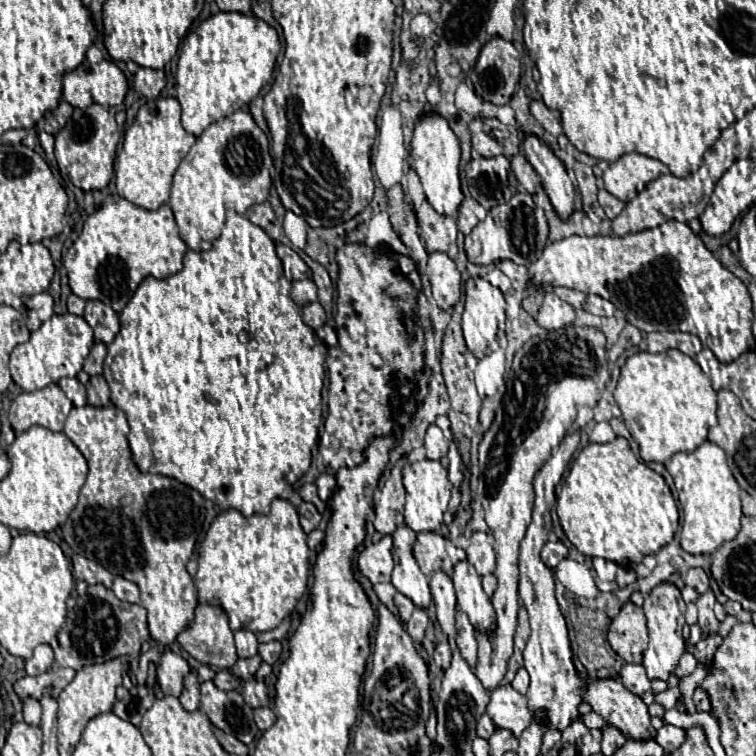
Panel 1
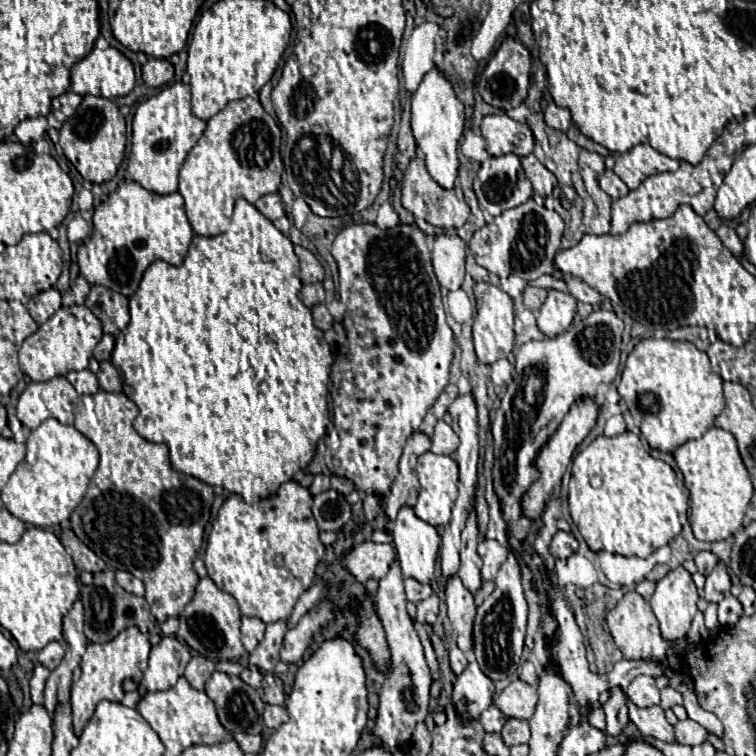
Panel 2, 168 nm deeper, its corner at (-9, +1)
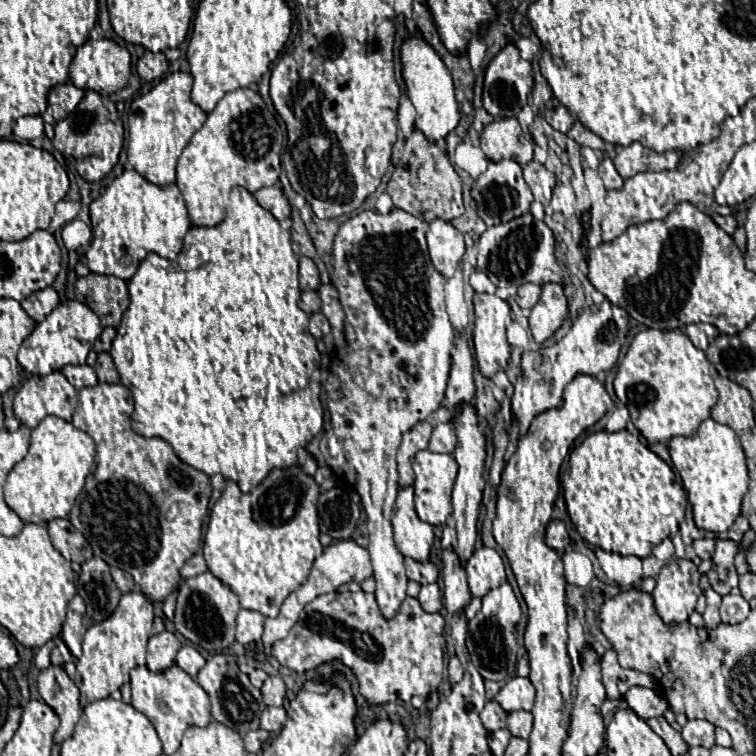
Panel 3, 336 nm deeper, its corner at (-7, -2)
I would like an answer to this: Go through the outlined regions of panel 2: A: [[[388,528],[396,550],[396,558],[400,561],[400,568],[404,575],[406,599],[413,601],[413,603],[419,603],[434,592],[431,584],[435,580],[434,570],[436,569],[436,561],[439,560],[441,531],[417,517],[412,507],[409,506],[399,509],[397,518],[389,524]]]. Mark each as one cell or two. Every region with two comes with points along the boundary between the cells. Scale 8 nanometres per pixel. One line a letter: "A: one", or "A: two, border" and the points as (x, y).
A: two, border (404, 578), (412, 576), (423, 583), (430, 584)

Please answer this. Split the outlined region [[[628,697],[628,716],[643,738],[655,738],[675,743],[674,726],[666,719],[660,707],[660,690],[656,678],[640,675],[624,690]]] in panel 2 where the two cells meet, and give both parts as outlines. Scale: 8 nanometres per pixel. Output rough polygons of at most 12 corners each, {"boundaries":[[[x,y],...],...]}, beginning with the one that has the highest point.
{"boundaries":[[[640,675],[624,690],[637,707],[660,706],[656,678]],[[631,701],[629,719],[643,738],[676,742],[660,706],[642,708]]]}

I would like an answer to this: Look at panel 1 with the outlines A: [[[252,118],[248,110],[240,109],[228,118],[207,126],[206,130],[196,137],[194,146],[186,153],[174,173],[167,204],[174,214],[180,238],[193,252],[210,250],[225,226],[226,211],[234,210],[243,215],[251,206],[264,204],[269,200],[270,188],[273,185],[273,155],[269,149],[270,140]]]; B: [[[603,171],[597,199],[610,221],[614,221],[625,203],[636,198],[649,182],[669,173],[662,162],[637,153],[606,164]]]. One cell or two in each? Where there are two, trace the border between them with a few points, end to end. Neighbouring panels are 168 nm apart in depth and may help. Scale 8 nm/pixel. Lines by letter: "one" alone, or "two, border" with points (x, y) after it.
A: one
B: two, border (601, 186), (613, 195), (624, 203)

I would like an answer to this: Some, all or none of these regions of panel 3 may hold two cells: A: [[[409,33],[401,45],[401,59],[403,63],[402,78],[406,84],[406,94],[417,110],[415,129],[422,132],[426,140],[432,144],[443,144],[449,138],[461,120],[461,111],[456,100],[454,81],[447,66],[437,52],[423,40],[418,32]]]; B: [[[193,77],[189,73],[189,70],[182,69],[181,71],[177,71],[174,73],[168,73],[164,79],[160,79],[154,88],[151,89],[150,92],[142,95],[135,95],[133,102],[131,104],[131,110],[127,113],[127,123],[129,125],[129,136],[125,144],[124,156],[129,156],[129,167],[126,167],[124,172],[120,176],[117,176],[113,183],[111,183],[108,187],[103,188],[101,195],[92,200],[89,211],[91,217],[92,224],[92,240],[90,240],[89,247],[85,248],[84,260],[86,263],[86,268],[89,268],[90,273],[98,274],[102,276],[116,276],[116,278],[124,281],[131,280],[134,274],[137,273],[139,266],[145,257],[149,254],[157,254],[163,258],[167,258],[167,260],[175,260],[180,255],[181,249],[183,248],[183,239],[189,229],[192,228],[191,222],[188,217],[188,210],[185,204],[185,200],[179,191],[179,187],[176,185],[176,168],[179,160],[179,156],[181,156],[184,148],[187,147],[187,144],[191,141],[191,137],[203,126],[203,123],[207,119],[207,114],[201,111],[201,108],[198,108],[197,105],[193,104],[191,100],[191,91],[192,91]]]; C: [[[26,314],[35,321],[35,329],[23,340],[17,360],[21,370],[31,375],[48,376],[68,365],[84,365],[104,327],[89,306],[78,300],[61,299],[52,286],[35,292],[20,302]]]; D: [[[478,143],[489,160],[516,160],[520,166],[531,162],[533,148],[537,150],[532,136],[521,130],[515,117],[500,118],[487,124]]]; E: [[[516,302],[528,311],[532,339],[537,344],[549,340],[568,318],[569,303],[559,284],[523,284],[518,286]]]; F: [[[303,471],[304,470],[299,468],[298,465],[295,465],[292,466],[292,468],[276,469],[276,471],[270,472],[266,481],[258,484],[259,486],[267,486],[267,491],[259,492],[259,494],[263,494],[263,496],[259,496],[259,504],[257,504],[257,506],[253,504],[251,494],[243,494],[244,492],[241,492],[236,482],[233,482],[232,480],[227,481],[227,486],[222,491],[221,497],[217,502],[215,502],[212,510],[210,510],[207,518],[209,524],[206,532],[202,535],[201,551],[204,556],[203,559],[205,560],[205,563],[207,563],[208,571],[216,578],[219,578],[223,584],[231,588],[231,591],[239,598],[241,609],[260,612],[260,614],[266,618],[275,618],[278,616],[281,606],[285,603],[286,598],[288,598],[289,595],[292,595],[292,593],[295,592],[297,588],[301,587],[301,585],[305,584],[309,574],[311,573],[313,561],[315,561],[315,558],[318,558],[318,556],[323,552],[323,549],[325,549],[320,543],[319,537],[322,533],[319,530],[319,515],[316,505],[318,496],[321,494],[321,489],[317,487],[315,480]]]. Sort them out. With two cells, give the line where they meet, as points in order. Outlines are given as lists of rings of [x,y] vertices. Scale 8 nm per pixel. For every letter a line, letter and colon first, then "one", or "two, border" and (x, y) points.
A: one
B: two, border (128, 167), (133, 168), (147, 180), (159, 186), (164, 187), (171, 183), (175, 184)
C: two, border (61, 299), (41, 321), (36, 323)
D: one
E: two, border (542, 287), (538, 300), (527, 310)
F: one

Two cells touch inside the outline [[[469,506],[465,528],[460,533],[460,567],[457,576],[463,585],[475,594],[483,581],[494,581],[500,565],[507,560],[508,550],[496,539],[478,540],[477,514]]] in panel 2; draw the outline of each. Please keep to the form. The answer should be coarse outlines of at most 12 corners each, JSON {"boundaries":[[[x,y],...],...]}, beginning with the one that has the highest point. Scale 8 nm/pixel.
{"boundaries":[[[473,504],[460,533],[457,576],[475,594],[481,587],[482,560]],[[496,539],[478,542],[482,581],[494,581],[508,550]]]}

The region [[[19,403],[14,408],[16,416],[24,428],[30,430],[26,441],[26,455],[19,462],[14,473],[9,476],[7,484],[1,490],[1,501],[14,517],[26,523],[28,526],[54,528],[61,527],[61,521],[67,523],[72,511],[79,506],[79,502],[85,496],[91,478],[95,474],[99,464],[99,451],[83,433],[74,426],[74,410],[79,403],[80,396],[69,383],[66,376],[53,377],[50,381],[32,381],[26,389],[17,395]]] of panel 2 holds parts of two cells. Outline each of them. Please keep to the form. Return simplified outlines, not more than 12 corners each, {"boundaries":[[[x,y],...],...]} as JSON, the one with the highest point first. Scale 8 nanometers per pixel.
{"boundaries":[[[66,376],[32,381],[16,416],[33,430],[50,418],[74,424],[80,396]],[[74,424],[30,430],[1,501],[28,526],[67,523],[99,451]]]}

